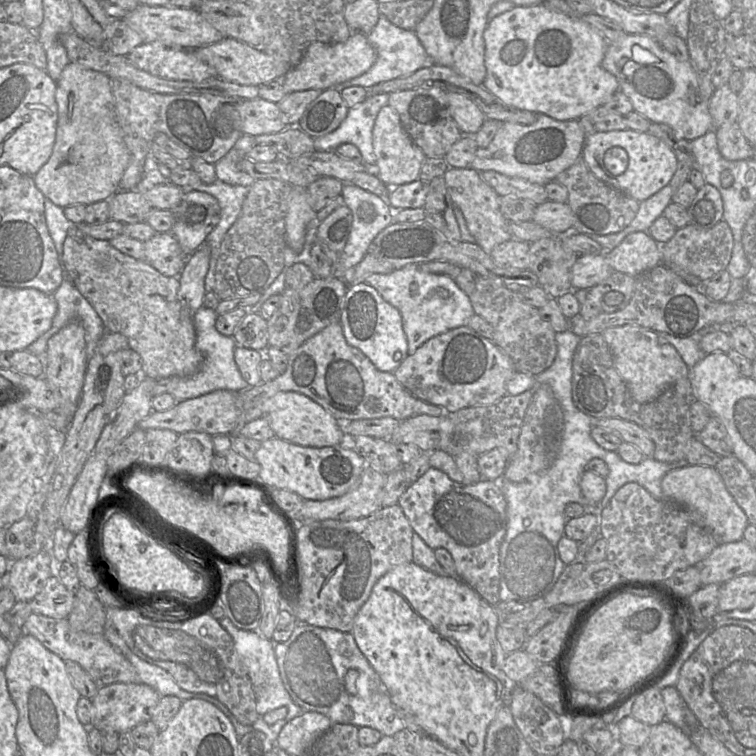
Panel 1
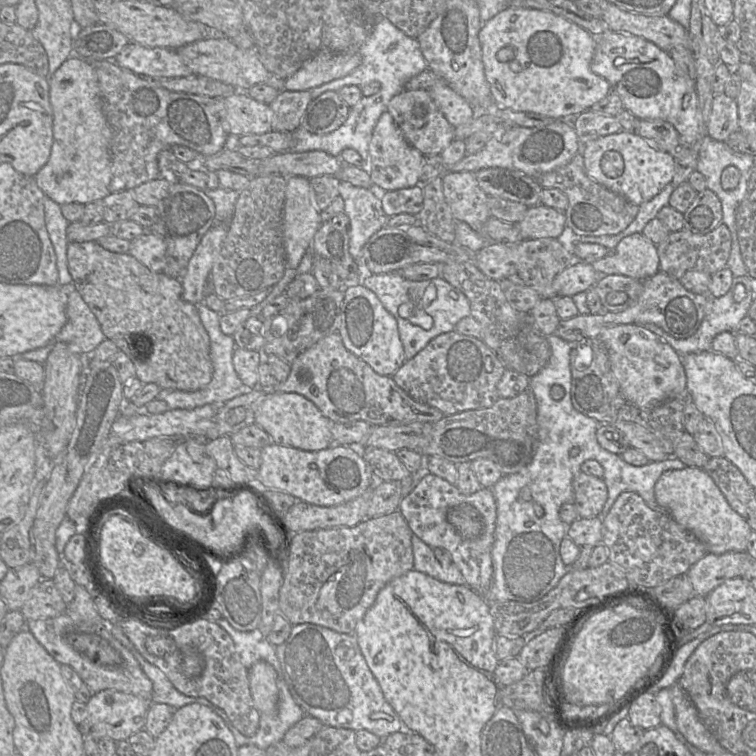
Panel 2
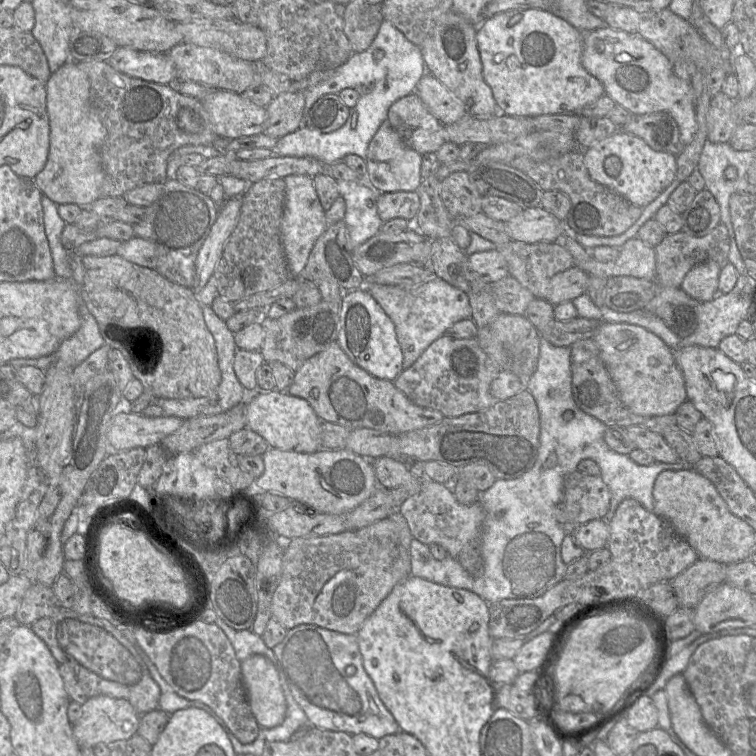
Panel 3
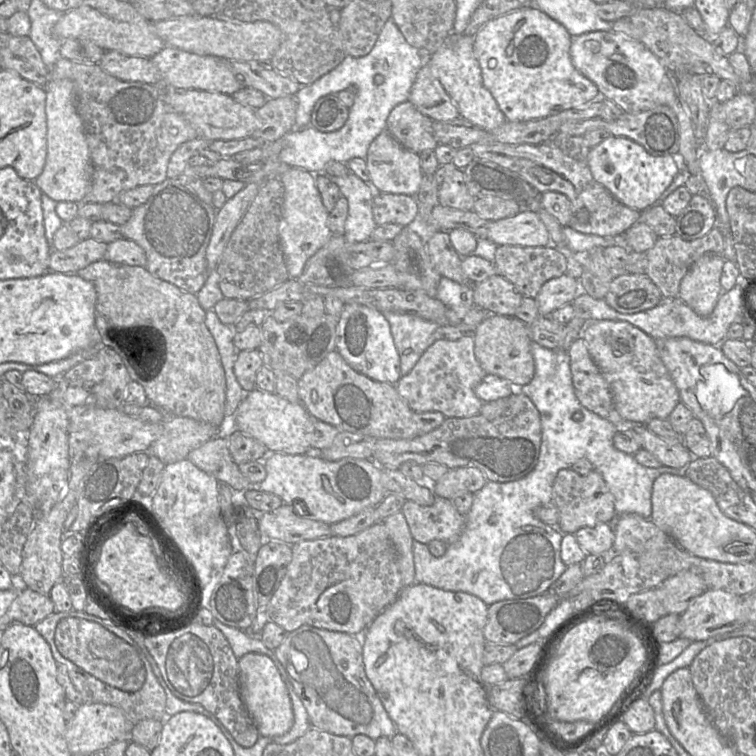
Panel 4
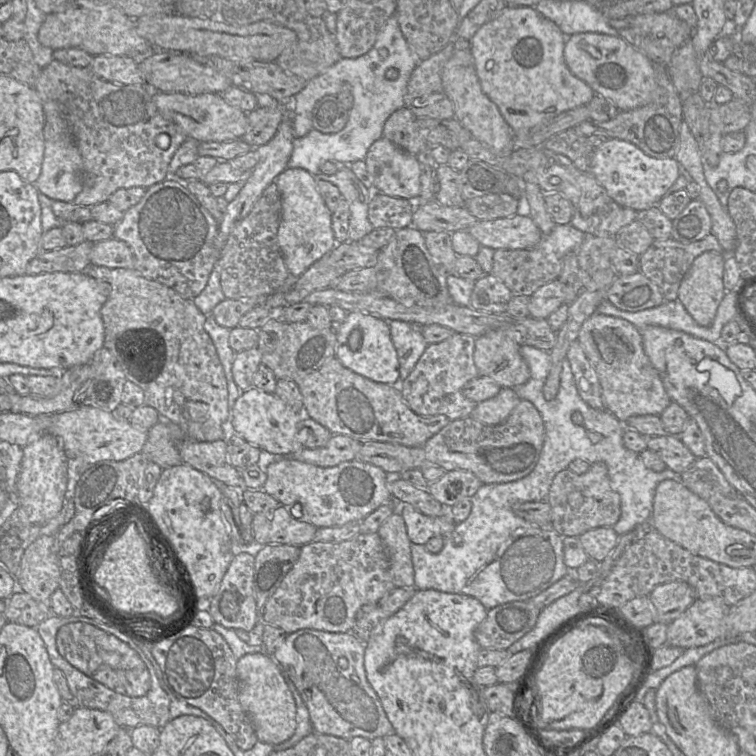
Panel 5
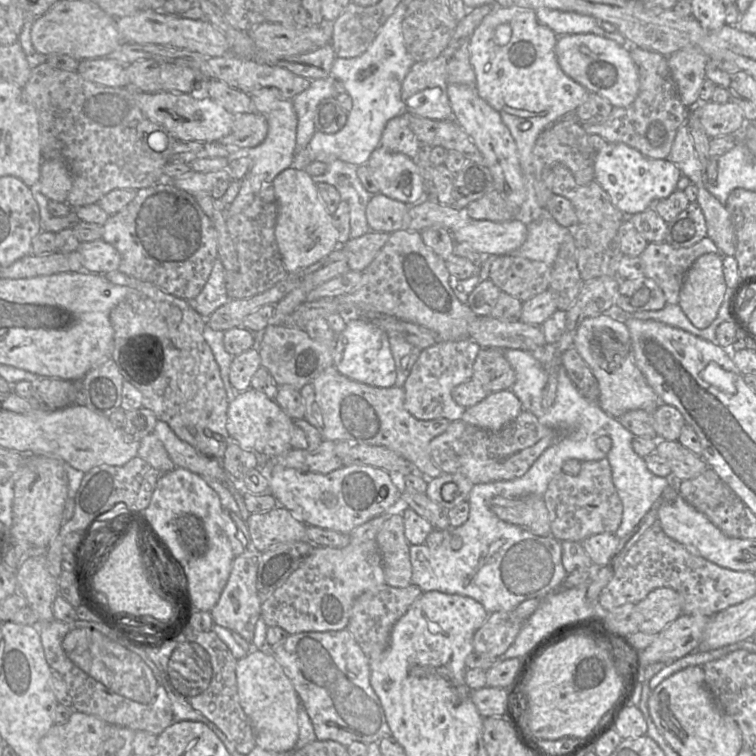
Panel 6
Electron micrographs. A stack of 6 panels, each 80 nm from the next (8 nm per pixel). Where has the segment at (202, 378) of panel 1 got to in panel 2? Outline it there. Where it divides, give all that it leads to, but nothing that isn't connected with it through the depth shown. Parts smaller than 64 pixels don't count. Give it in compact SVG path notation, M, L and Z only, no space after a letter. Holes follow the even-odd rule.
M204 302L197 305L200 320L210 339L210 358L213 376L208 385L196 391L162 389L156 398L165 401L170 409L194 409L206 404L225 404L232 398L247 393L250 389L241 381L233 366L233 352L236 348L232 336L226 335L220 328L220 314L209 309Z

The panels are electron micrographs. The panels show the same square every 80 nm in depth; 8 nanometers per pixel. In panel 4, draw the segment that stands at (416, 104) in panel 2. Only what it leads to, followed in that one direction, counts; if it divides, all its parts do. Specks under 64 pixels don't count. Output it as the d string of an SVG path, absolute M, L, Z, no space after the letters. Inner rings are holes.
M409 100L391 110L386 130L404 148L417 154L434 150L439 145L433 133L433 120L422 114Z

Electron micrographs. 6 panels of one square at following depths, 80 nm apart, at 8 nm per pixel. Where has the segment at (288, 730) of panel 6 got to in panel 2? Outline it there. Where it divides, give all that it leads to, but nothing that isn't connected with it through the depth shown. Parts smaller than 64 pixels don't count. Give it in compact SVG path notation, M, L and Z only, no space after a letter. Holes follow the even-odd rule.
M258 661L249 668L248 675L255 708L260 713L274 712L279 698L274 668L266 661Z

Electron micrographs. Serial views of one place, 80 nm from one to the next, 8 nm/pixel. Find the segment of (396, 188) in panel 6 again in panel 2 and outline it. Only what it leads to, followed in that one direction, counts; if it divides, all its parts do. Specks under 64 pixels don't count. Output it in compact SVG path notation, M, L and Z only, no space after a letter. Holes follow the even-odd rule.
M384 111L374 127L369 143L367 170L371 181L381 192L411 188L421 184L421 169L424 155L404 138L391 114Z

